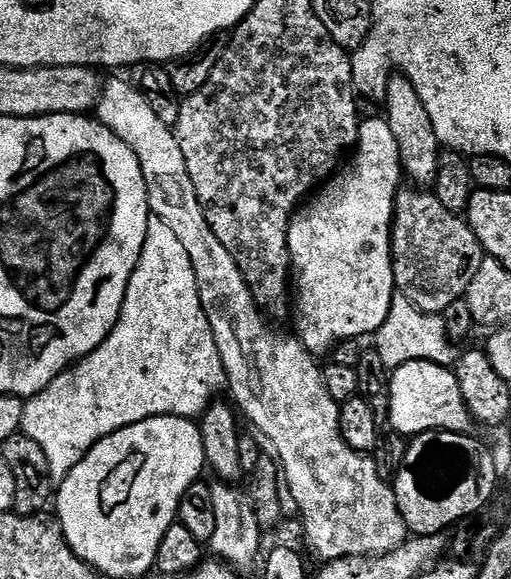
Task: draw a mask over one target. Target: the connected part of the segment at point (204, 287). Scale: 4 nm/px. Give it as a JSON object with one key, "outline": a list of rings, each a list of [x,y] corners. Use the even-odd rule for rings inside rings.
{"outline":[[[125,77],[113,79],[110,83],[108,80],[104,84],[95,115],[104,127],[111,129],[115,137],[122,139],[133,150],[143,169],[151,214],[159,217],[159,221],[165,222],[175,232],[183,250],[187,252],[187,257],[191,257],[195,281],[199,285],[199,301],[203,301],[203,313],[207,313],[207,321],[211,321],[211,333],[215,333],[215,345],[219,349],[219,357],[225,370],[224,382],[229,383],[229,391],[234,399],[232,402],[236,410],[244,418],[246,415],[277,450],[275,458],[283,472],[283,483],[287,488],[288,498],[291,503],[293,498],[293,503],[301,514],[305,539],[309,542],[310,549],[321,561],[328,561],[349,557],[366,559],[369,555],[386,555],[402,547],[410,538],[411,532],[399,513],[392,486],[387,479],[385,483],[380,469],[372,463],[374,460],[370,456],[360,455],[347,445],[347,441],[343,441],[339,429],[341,409],[327,391],[322,368],[319,365],[317,367],[318,360],[315,356],[301,344],[300,339],[276,335],[268,327],[270,324],[251,297],[247,281],[243,281],[243,273],[239,273],[239,265],[235,265],[231,253],[227,253],[227,249],[219,245],[219,237],[215,237],[215,233],[211,233],[211,225],[207,225],[203,205],[199,205],[195,185],[191,185],[191,173],[187,173],[187,161],[183,161],[183,149],[179,149],[174,128],[159,121],[159,116],[152,111],[151,105],[147,105],[143,93],[136,91]]]}

